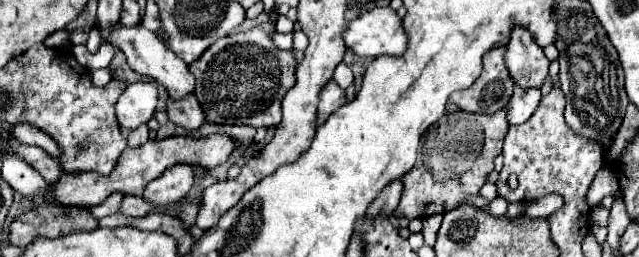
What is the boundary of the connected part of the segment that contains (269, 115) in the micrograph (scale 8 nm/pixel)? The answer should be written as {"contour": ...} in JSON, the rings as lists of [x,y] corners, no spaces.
{"contour":[[[253,28],[247,32],[219,38],[189,66],[189,72],[195,76],[195,96],[209,122],[271,128],[281,122],[281,100],[285,92],[295,86],[295,56],[291,50],[281,50],[277,46],[271,46],[269,50],[255,48],[255,28]]]}

